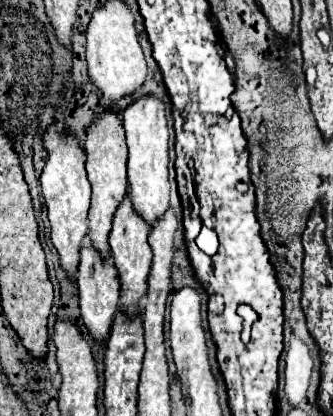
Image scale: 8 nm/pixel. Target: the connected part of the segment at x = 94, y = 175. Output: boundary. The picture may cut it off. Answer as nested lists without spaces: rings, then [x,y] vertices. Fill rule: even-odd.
[[[106,111],[100,115],[100,119],[90,125],[88,137],[86,137],[86,171],[88,171],[88,181],[92,185],[92,207],[90,207],[90,229],[88,229],[88,241],[96,253],[100,253],[102,259],[110,257],[110,245],[108,245],[108,235],[112,227],[114,213],[118,205],[124,201],[126,191],[128,191],[128,181],[126,181],[126,143],[124,143],[124,129],[122,129],[122,119],[114,115],[112,111]]]

